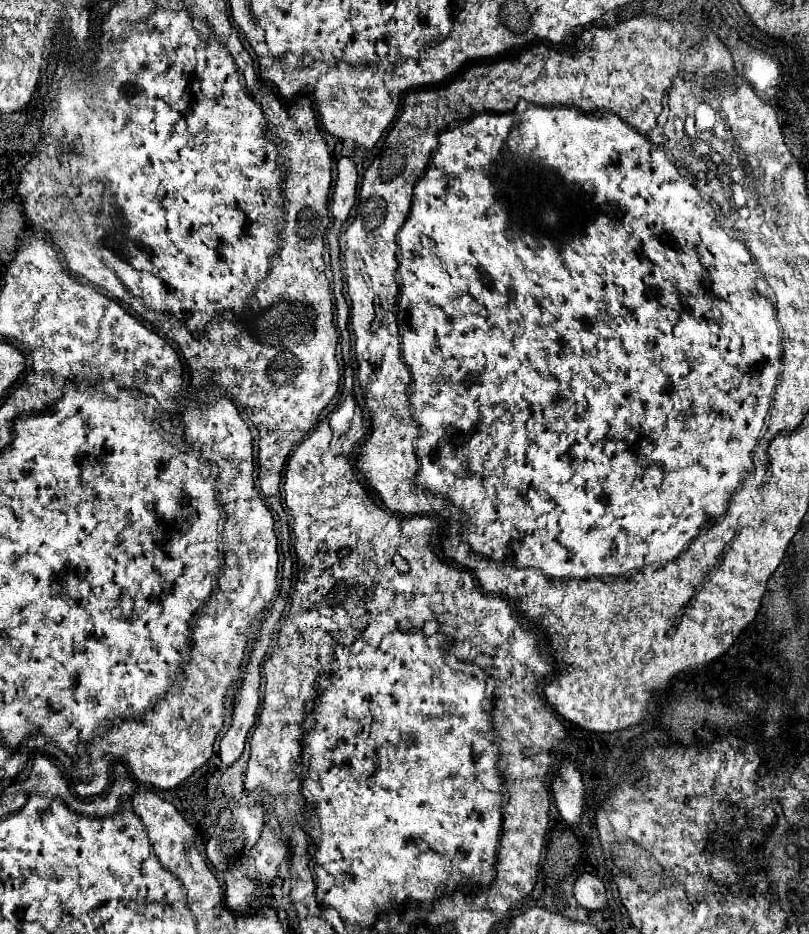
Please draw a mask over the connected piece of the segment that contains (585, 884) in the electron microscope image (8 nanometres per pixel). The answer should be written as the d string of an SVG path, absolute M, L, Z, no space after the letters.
M583 873L575 883L575 899L589 911L603 911L607 907L603 881L591 873Z

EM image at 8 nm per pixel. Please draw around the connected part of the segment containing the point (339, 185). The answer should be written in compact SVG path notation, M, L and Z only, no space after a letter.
M341 157L337 161L339 177L333 189L333 199L331 199L331 215L333 215L333 227L329 231L329 247L331 255L339 255L339 241L337 233L341 231L341 225L347 221L351 207L355 205L355 193L357 193L357 169L353 159Z

